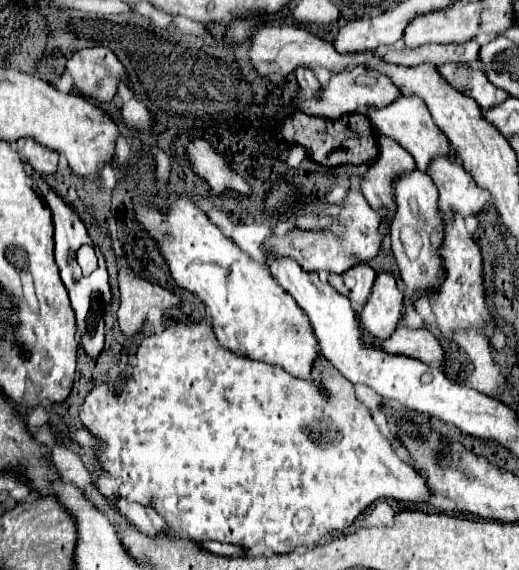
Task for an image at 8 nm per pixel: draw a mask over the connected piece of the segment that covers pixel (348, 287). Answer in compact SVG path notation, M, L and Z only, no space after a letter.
M359 264L355 268L349 268L343 274L329 274L329 284L343 296L349 296L355 310L363 308L363 302L367 302L369 292L375 284L377 272L369 264Z

